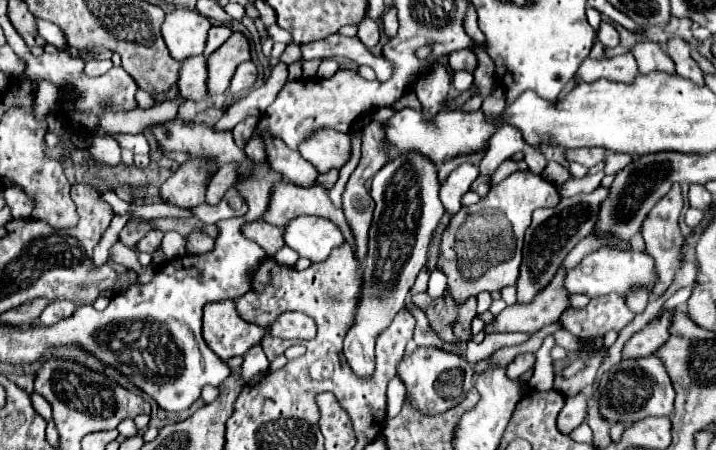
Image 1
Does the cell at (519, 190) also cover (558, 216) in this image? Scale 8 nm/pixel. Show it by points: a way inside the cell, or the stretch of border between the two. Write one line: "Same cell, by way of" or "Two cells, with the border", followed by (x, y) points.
Two cells, with the border (516, 284), (523, 258), (523, 241), (526, 230), (530, 227), (533, 213), (537, 209), (557, 206), (560, 203), (561, 197)

